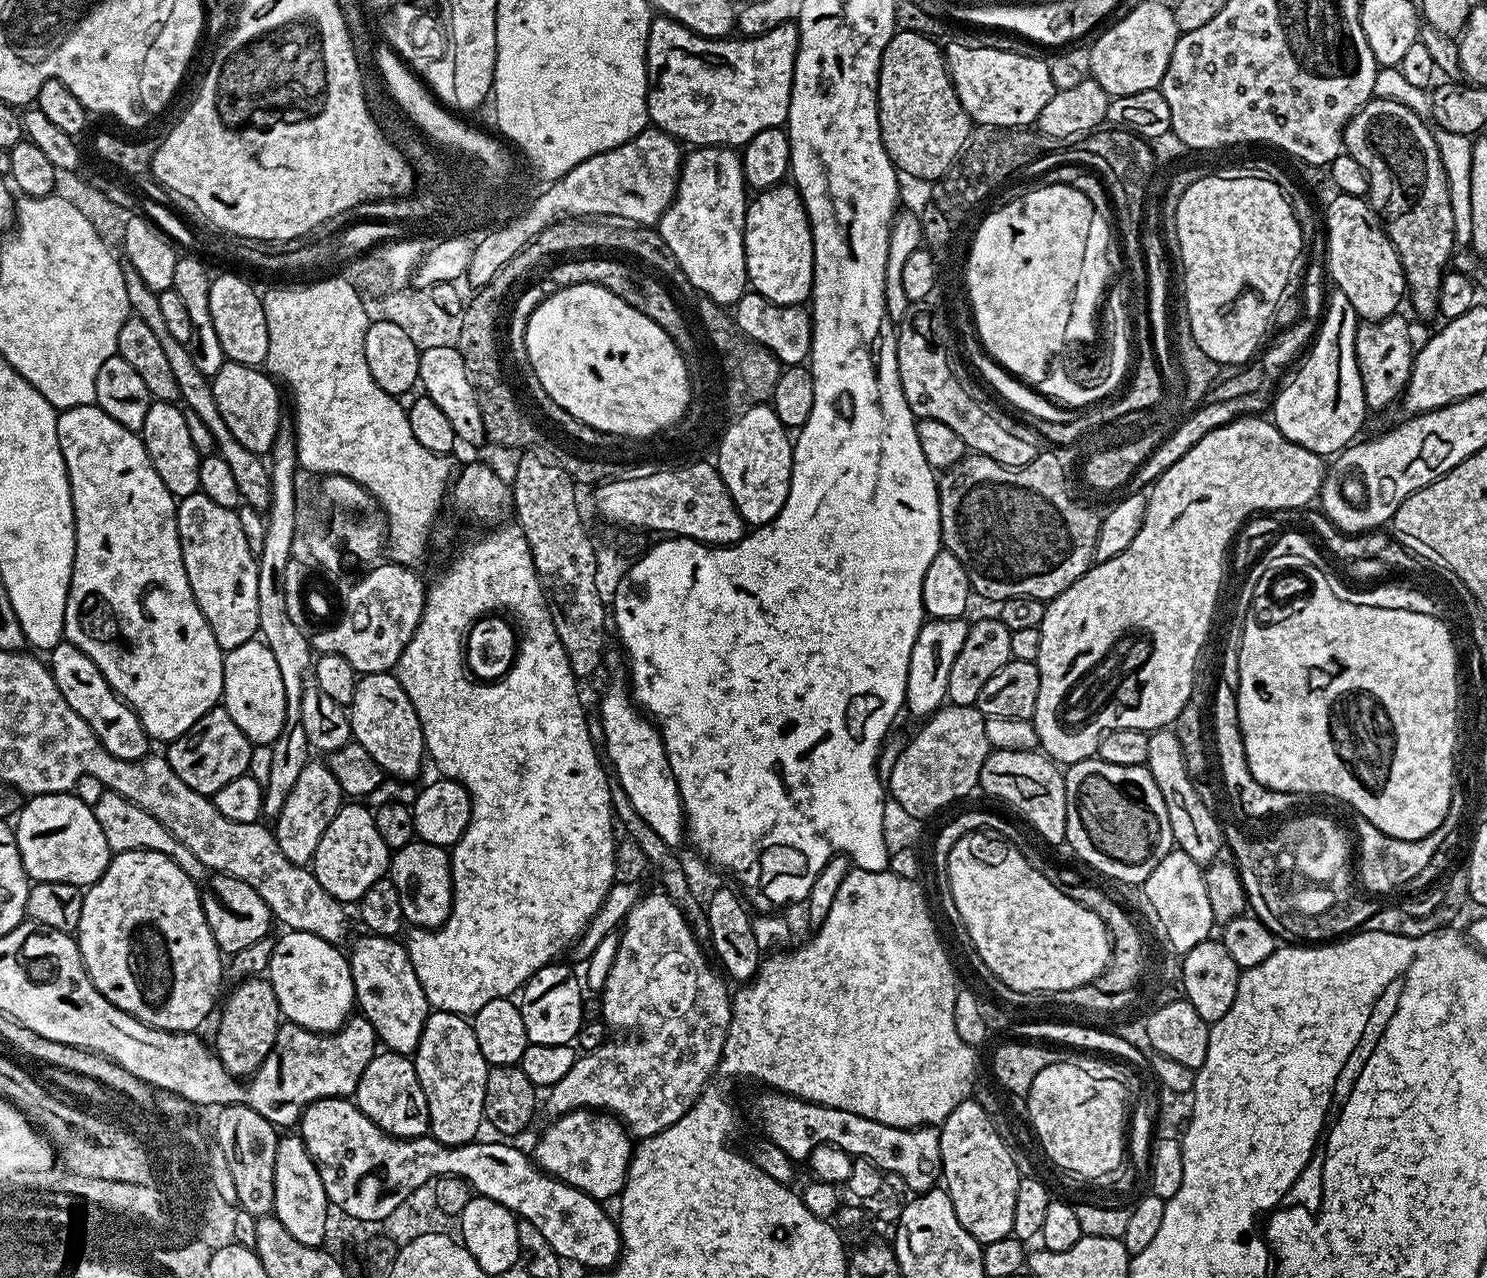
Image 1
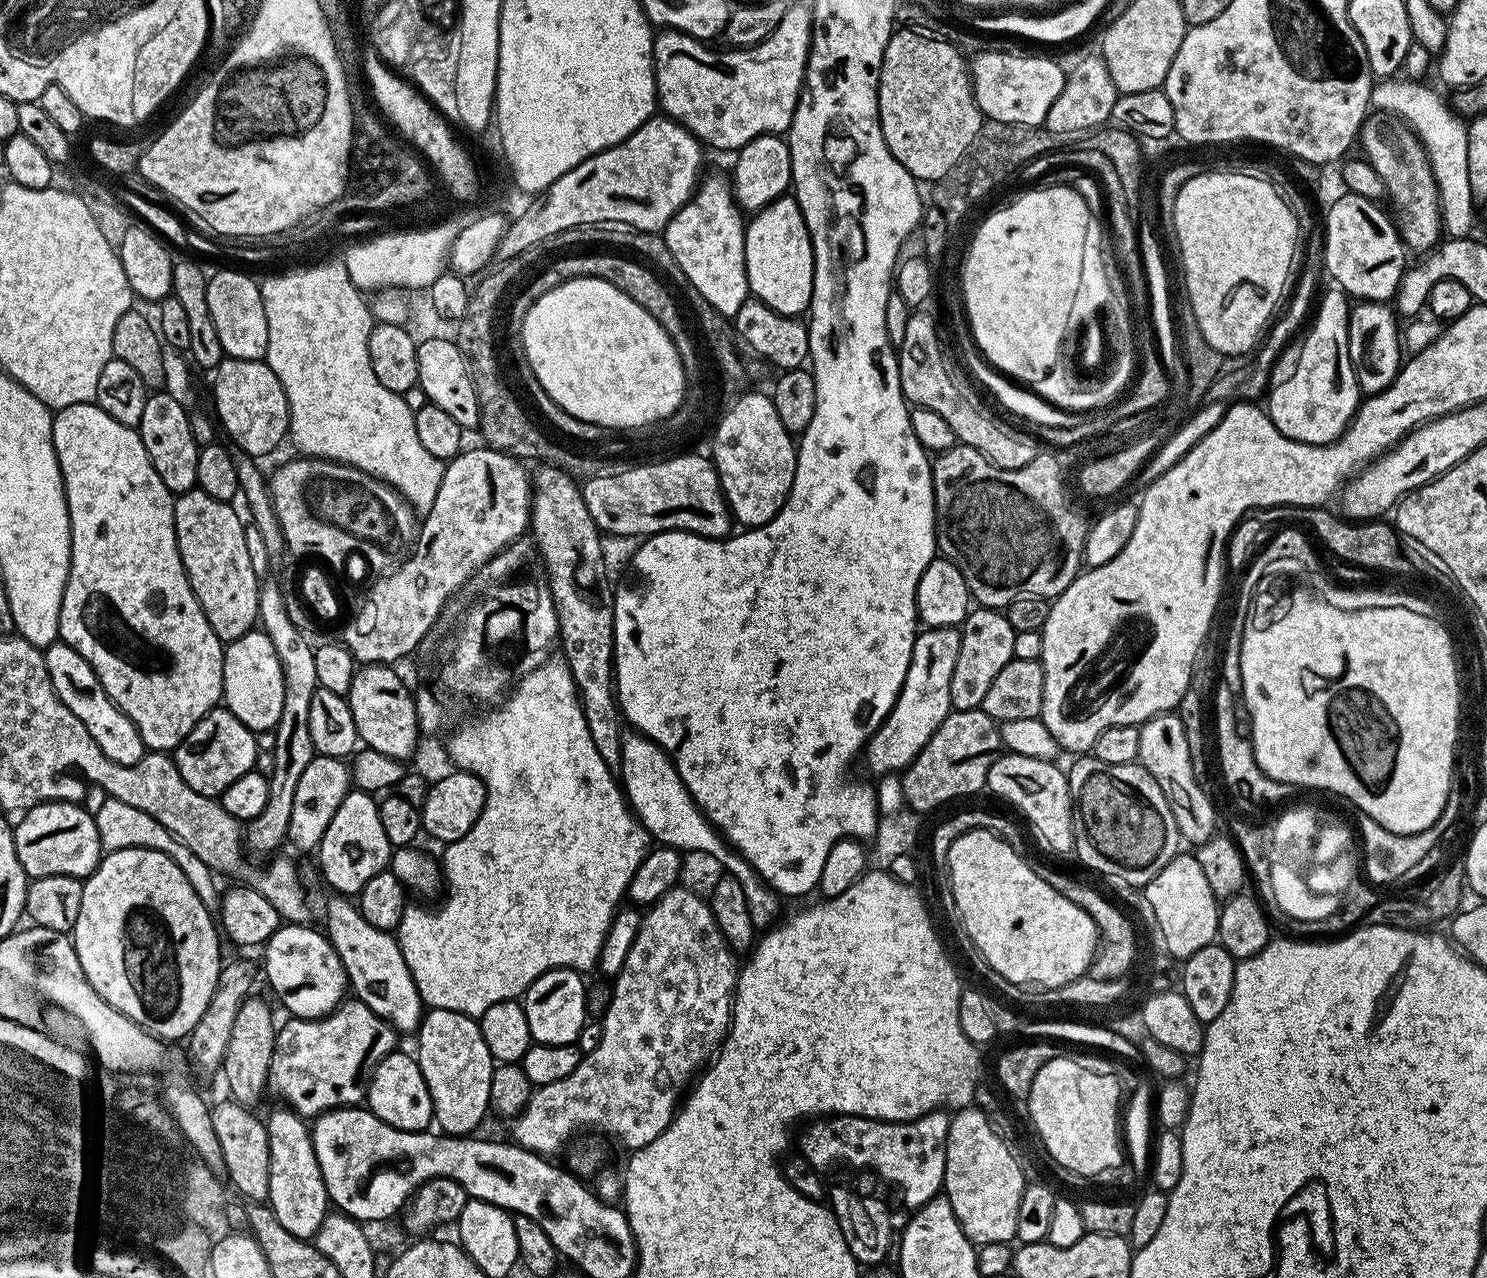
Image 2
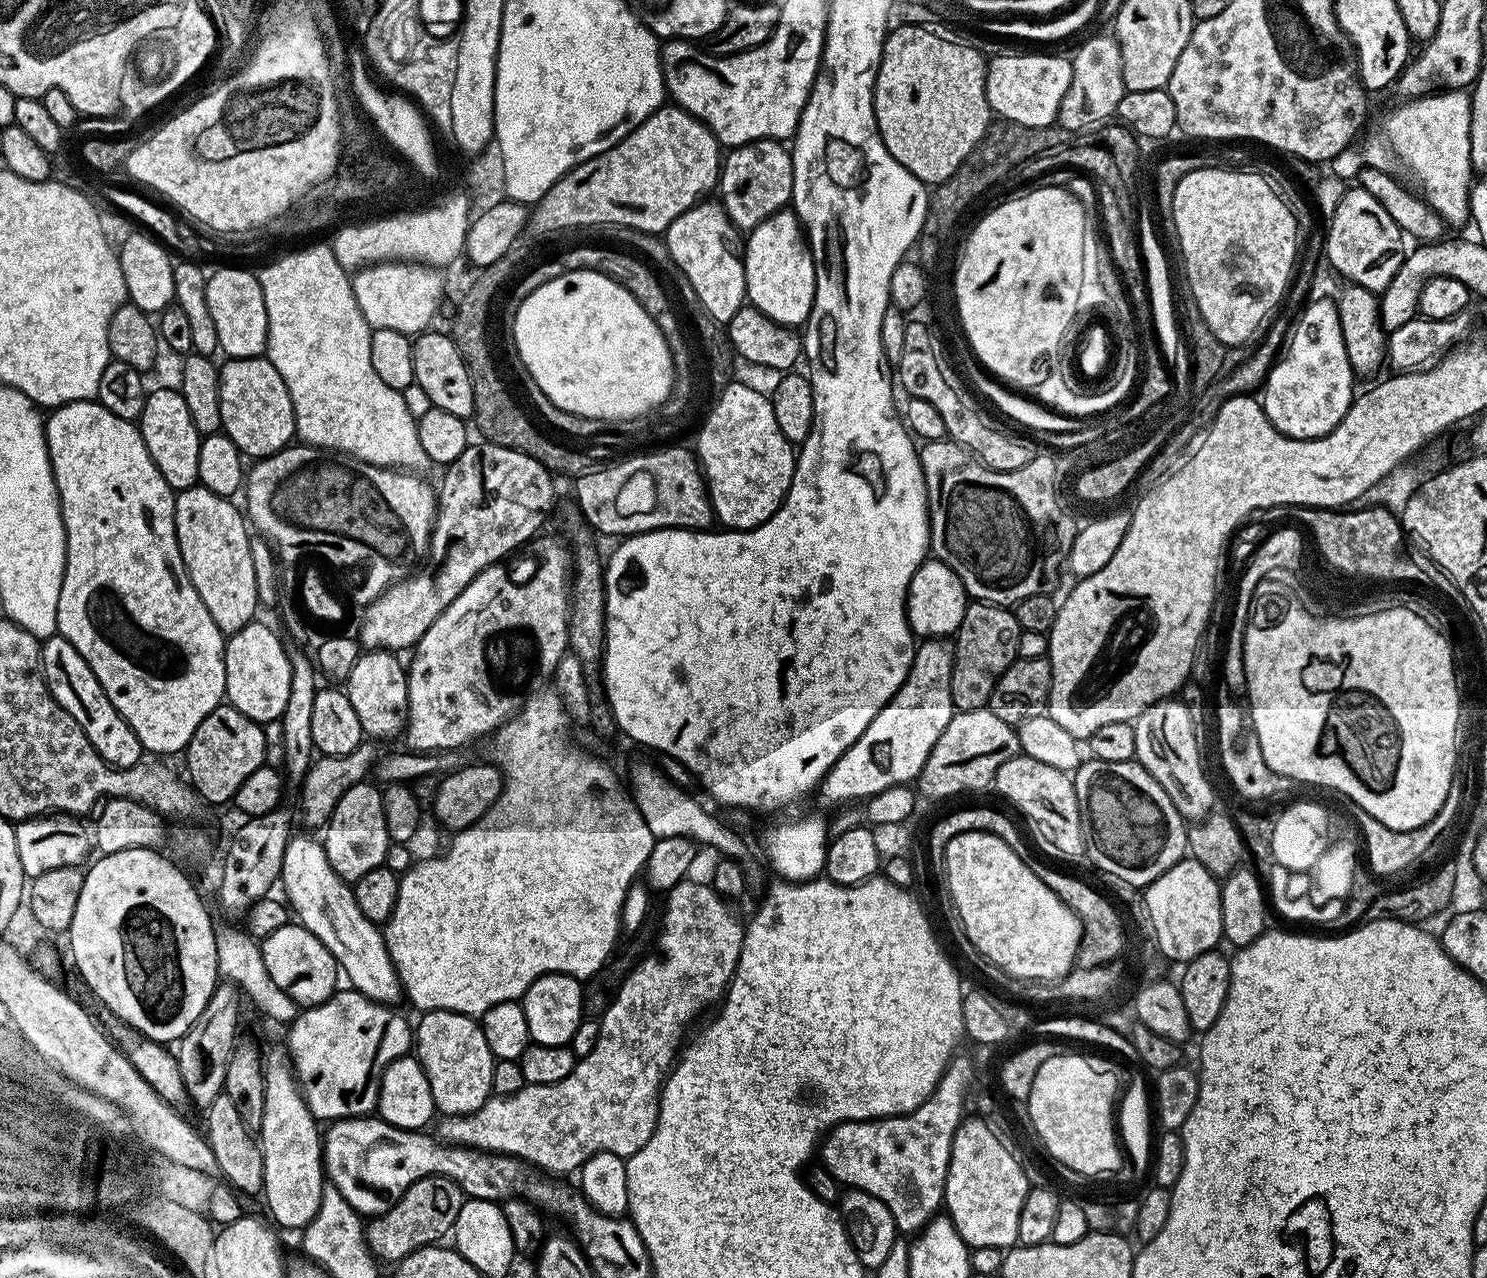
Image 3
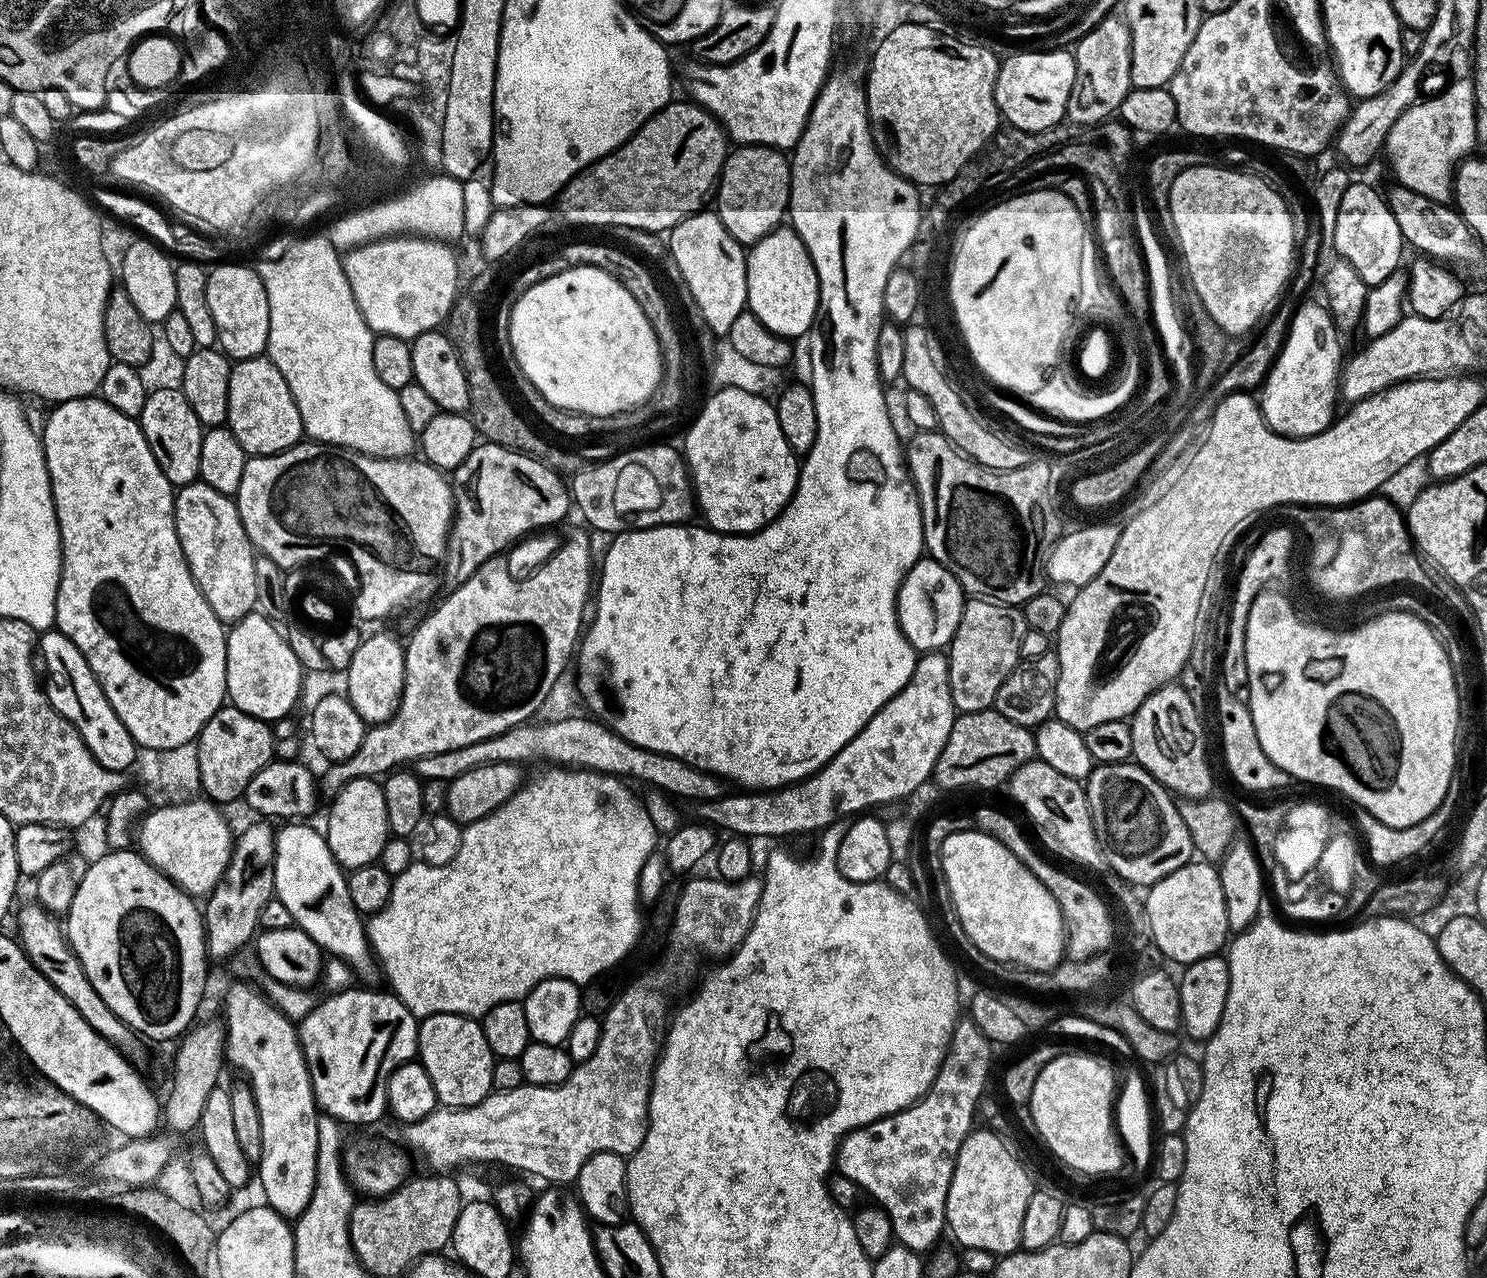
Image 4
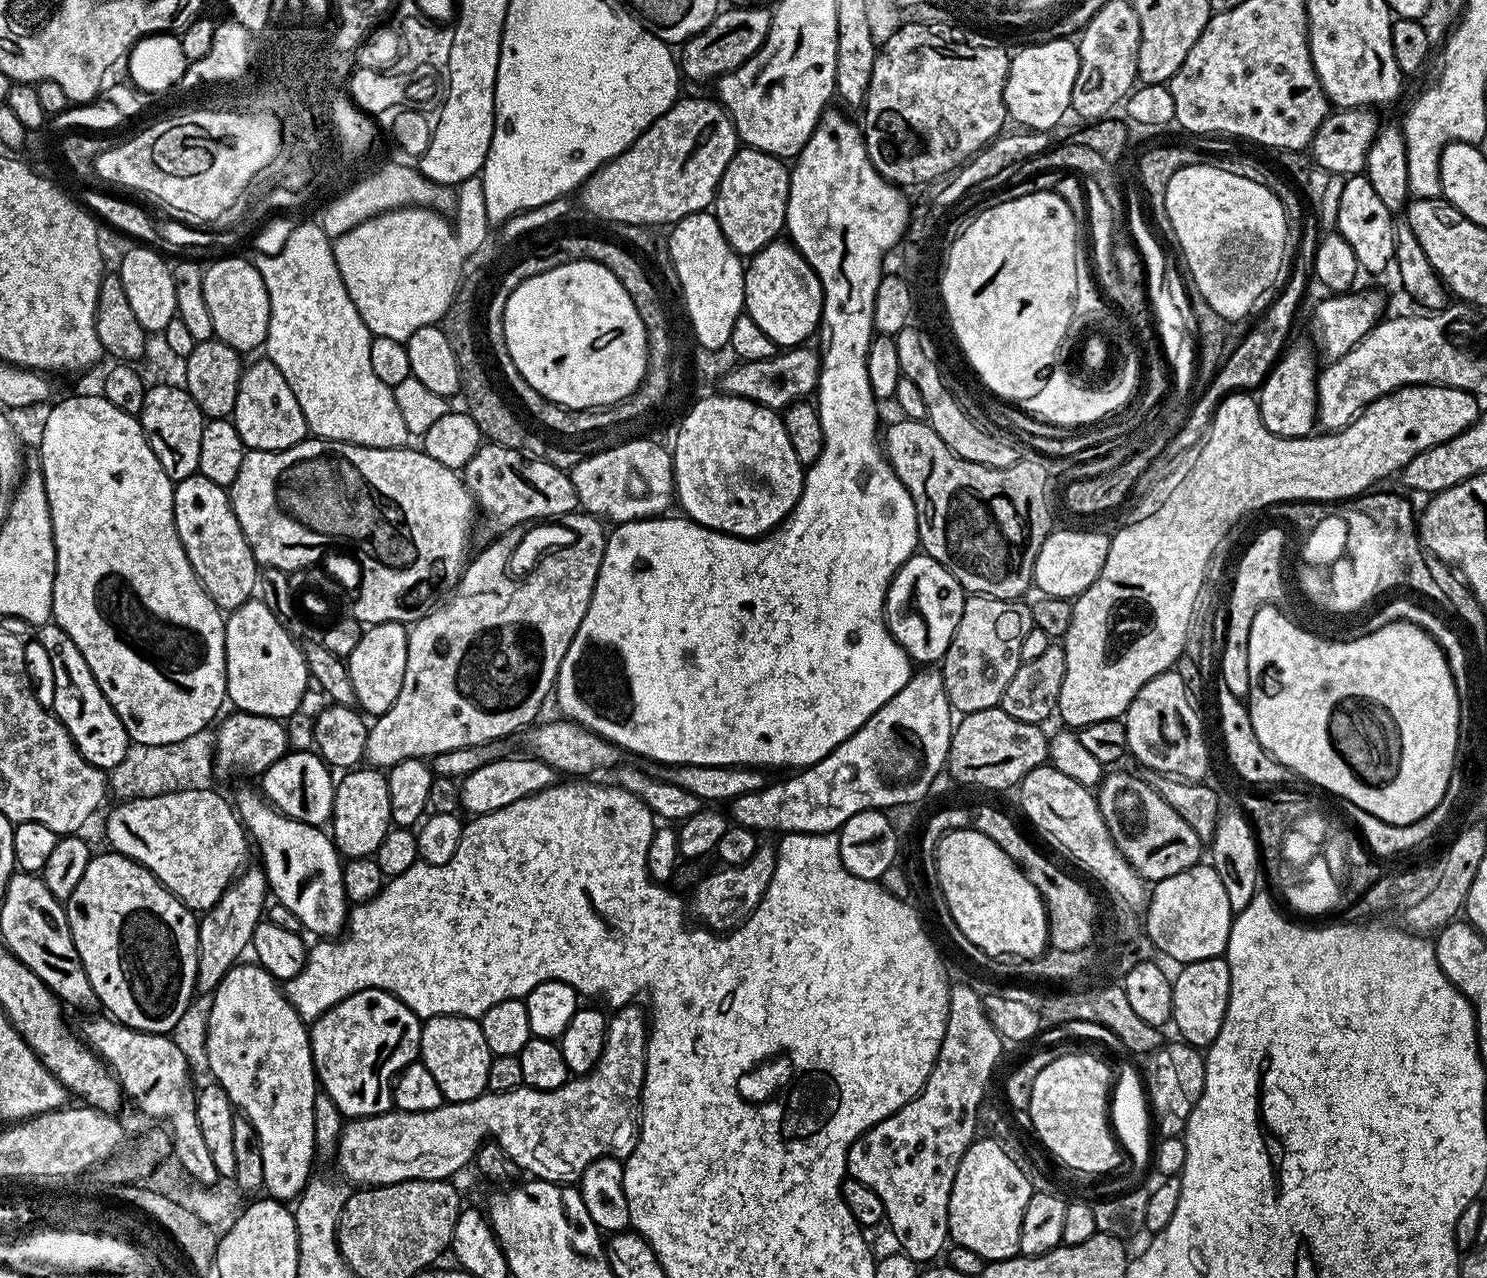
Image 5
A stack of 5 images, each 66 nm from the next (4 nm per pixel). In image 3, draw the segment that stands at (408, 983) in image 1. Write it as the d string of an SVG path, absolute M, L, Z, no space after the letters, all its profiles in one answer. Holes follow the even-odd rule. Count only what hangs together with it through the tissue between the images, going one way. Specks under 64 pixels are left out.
M293 835L282 858L279 883L284 884L283 895L295 919L303 928L310 930L326 950L330 950L339 971L348 975L352 983L349 985L375 1004L395 1005L395 1000L401 999L402 989L394 962L386 950L384 935L377 925L370 922L370 918L366 918L366 914L362 914L362 910L358 910L349 881L343 880L330 866L319 839Z

